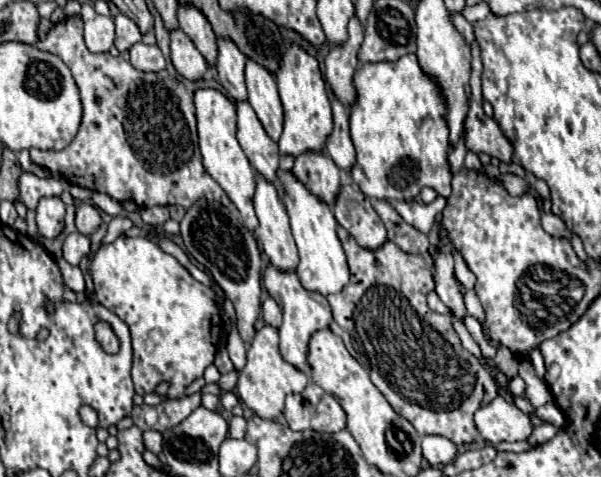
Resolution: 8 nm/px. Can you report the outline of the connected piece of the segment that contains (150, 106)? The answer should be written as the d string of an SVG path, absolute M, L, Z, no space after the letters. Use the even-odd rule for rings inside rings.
M73 16L55 24L37 48L59 56L69 66L83 104L79 132L67 148L59 152L31 148L31 160L37 166L55 170L69 184L109 194L119 202L131 200L139 208L177 204L187 210L201 198L233 208L201 164L193 94L177 78L169 78L167 70L139 72L121 56L95 56L83 42L81 20Z

